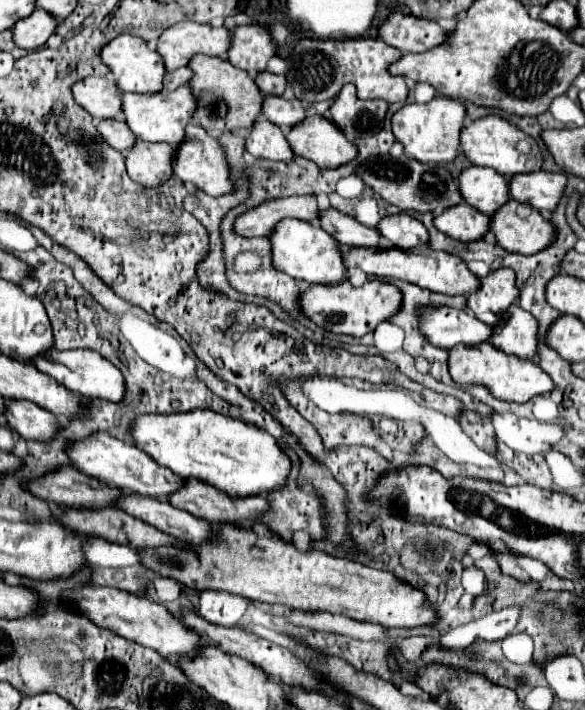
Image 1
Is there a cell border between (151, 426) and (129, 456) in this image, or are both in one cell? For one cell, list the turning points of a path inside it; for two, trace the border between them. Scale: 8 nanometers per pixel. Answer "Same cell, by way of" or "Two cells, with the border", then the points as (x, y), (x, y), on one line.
Two cells, with the border (134, 443), (134, 446), (137, 446), (140, 450), (147, 453), (149, 457), (155, 459), (160, 466), (168, 467), (169, 470)

